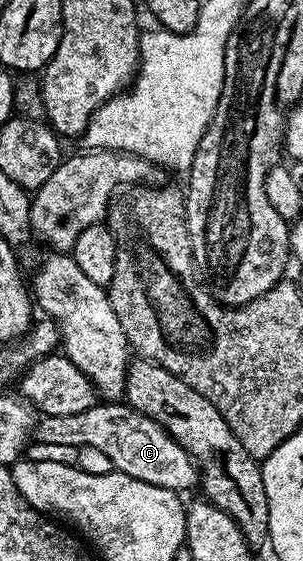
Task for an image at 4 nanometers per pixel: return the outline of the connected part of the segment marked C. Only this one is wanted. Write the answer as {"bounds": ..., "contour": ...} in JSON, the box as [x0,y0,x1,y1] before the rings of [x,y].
{"bounds":[31,403,199,491],"contour":[[[98,403],[87,411],[79,411],[79,415],[51,415],[42,416],[33,426],[31,434],[32,440],[36,443],[59,443],[63,447],[96,447],[98,451],[103,451],[107,459],[111,459],[114,470],[123,475],[131,475],[131,479],[143,479],[143,483],[155,483],[157,487],[167,487],[174,491],[189,489],[198,484],[199,474],[197,466],[175,443],[175,439],[165,430],[162,425],[155,423],[147,415],[135,411],[127,403]]]}

